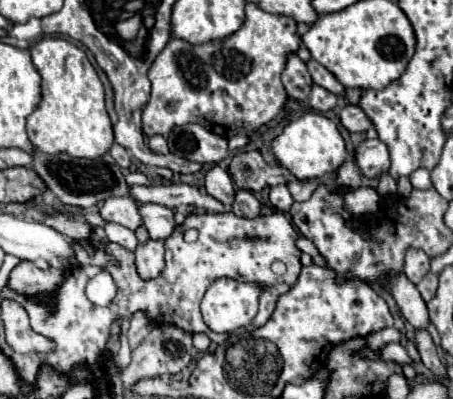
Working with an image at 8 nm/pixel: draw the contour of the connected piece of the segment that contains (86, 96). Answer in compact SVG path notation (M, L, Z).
M44 37L36 45L32 45L30 55L34 67L42 77L42 99L26 123L30 143L44 153L70 153L70 157L86 157L86 159L102 157L114 143L114 133L110 117L104 107L104 87L84 51L66 39Z

